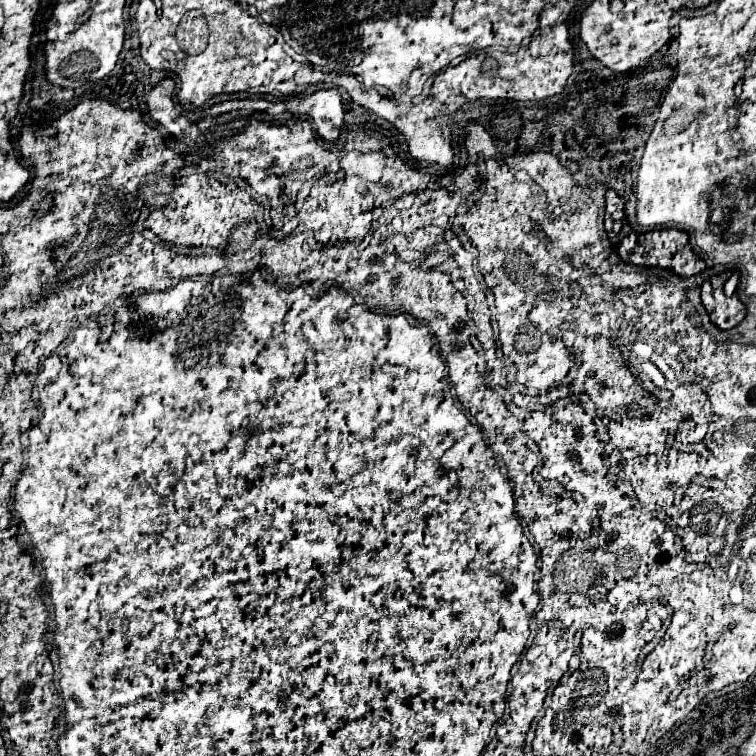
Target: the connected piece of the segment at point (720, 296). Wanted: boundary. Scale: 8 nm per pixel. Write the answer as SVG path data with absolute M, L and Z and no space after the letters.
M725 276L707 280L703 284L701 300L703 300L703 306L705 306L711 322L715 326L719 326L721 330L731 330L733 326L737 326L743 320L745 306L741 304L741 300L737 296L725 296L723 282L725 282Z

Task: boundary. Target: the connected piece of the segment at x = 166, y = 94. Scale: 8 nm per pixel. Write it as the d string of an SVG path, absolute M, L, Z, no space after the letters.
M163 78L149 94L147 94L147 106L149 106L149 116L157 122L161 122L166 128L170 128L175 118L175 108L173 102L173 92L175 92L175 82L171 78Z

